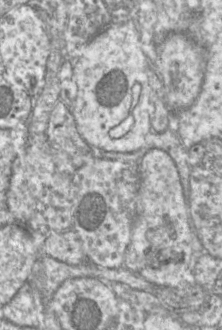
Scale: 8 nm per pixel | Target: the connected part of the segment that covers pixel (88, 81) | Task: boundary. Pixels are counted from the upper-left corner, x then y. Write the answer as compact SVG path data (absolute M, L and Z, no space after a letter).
M134 20L124 24L110 24L102 32L96 35L85 47L82 54L73 62L73 75L77 87L77 94L71 107L77 130L82 138L91 146L105 151L113 152L134 152L140 149L145 143L145 137L152 131L152 102L150 99L150 85L148 83L148 58L141 47L140 33Z

